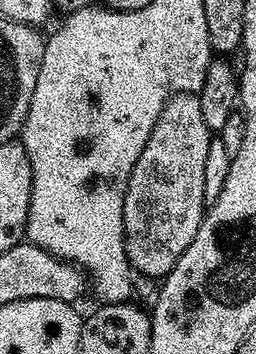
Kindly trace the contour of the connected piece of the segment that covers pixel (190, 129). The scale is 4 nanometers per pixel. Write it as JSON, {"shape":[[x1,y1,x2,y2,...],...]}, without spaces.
{"shape":[[177,92,165,102,138,162,134,162,124,195,124,249,139,275,167,276,186,246,194,242,206,211,206,150,213,138,199,109,199,95]]}

